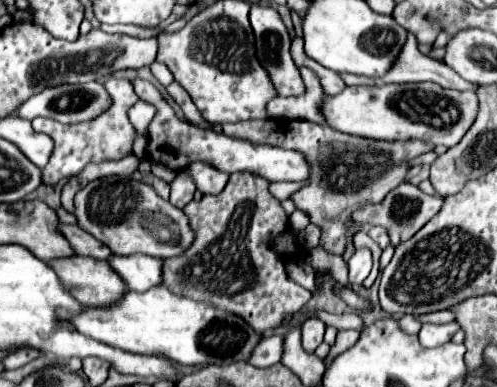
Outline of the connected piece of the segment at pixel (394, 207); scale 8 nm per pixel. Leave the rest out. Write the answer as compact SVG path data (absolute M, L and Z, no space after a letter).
M403 182L393 192L389 192L389 196L381 204L363 206L353 214L353 218L359 220L359 222L379 224L379 226L387 228L387 232L391 236L391 244L397 246L401 240L409 240L417 230L421 230L441 210L443 202L445 202L443 196L429 196L429 194L421 192L415 184Z

